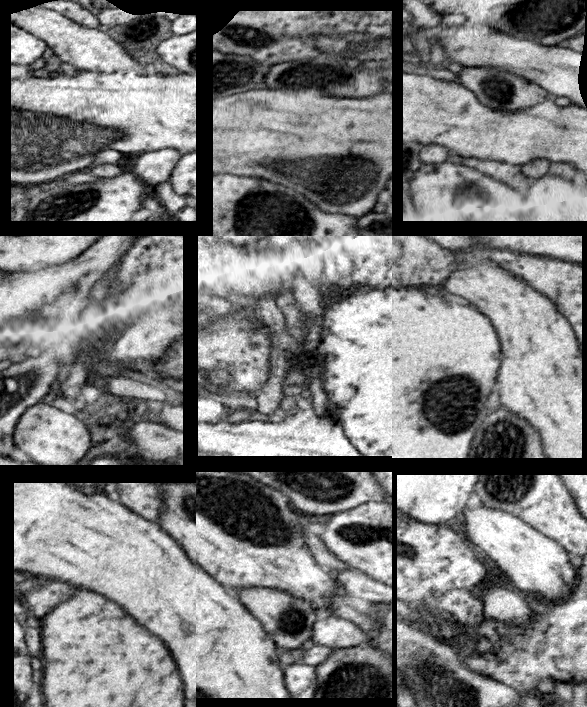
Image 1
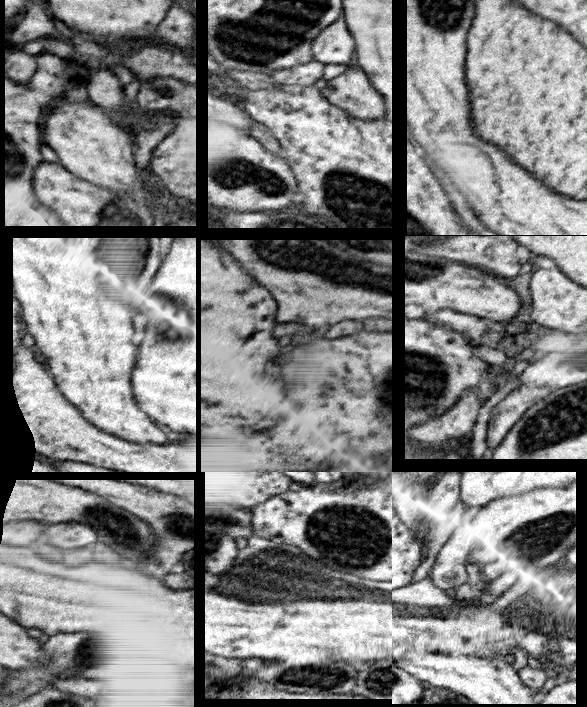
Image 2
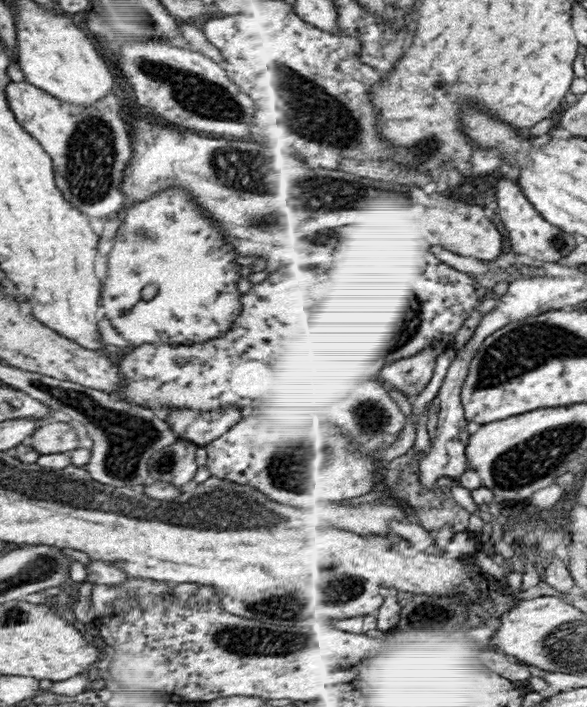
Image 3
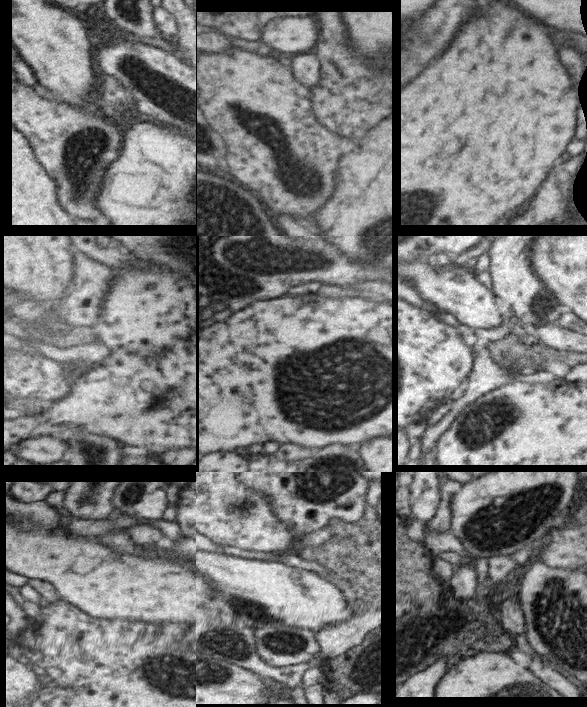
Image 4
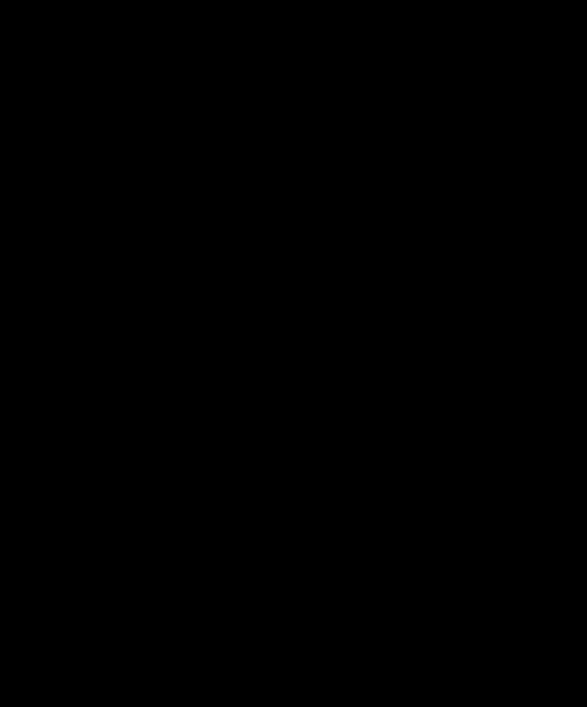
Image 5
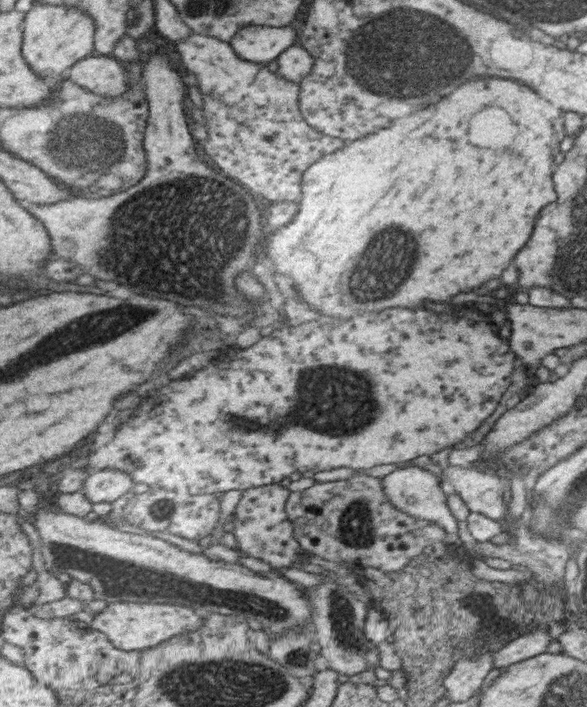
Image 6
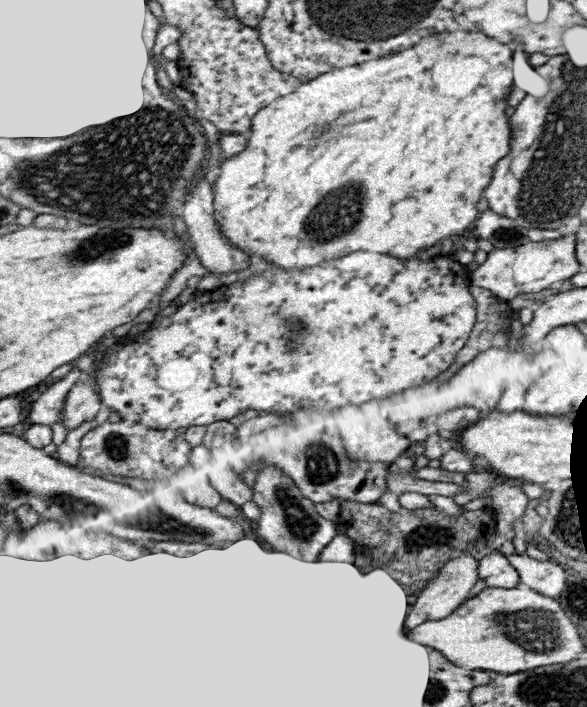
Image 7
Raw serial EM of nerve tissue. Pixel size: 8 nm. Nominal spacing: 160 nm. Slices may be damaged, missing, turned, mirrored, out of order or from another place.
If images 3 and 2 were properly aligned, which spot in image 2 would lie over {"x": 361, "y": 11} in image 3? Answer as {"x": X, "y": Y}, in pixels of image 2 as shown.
{"x": 387, "y": 89}

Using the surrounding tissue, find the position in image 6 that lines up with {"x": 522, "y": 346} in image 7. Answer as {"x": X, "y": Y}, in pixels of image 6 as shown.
{"x": 562, "y": 404}

